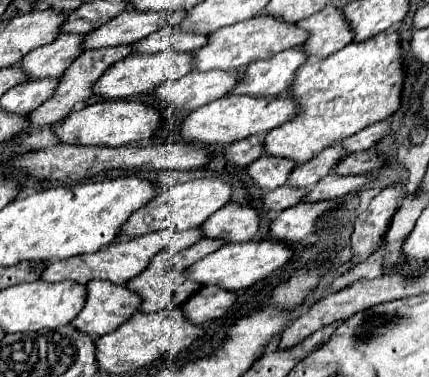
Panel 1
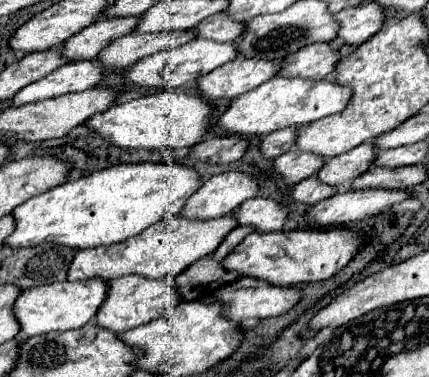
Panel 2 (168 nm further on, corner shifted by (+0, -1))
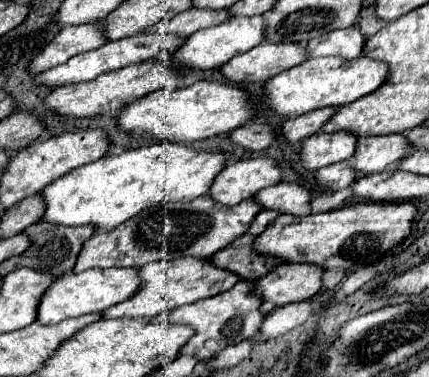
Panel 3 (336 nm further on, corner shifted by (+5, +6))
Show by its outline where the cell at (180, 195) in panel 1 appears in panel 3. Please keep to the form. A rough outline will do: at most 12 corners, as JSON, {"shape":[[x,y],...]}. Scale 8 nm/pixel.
{"shape":[[243,159],[225,167],[207,195],[237,205],[279,183],[271,159]]}

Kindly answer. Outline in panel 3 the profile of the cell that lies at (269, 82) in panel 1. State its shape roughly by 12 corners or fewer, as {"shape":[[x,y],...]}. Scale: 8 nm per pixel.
{"shape":[[359,25],[307,43],[307,57],[357,59],[365,37]]}

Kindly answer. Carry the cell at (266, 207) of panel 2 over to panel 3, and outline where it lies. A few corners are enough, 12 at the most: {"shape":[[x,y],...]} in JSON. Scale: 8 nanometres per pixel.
{"shape":[[277,183],[253,197],[265,211],[309,215],[309,191]]}

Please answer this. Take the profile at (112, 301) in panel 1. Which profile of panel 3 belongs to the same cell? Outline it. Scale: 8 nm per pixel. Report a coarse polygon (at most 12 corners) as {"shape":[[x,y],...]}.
{"shape":[[199,257],[137,269],[133,297],[103,319],[151,319],[231,289],[239,277]]}

